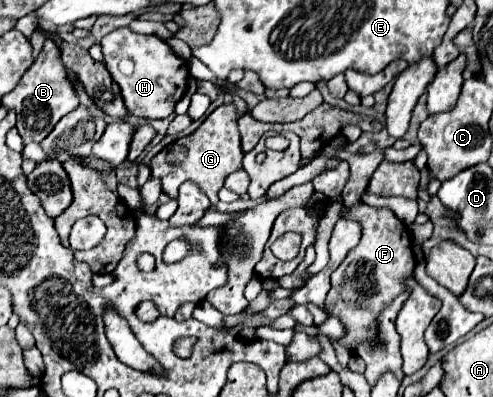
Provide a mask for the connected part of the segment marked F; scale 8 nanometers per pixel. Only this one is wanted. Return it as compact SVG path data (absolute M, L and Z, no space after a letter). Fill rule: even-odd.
M357 204L348 211L344 206L340 218L359 220L363 236L361 242L347 254L343 264L333 272L333 286L327 294L325 312L341 320L345 334L339 338L339 344L355 354L361 344L377 340L377 318L401 292L405 292L405 280L413 276L415 256L407 226L389 208ZM335 280L339 280L339 284L335 284Z

